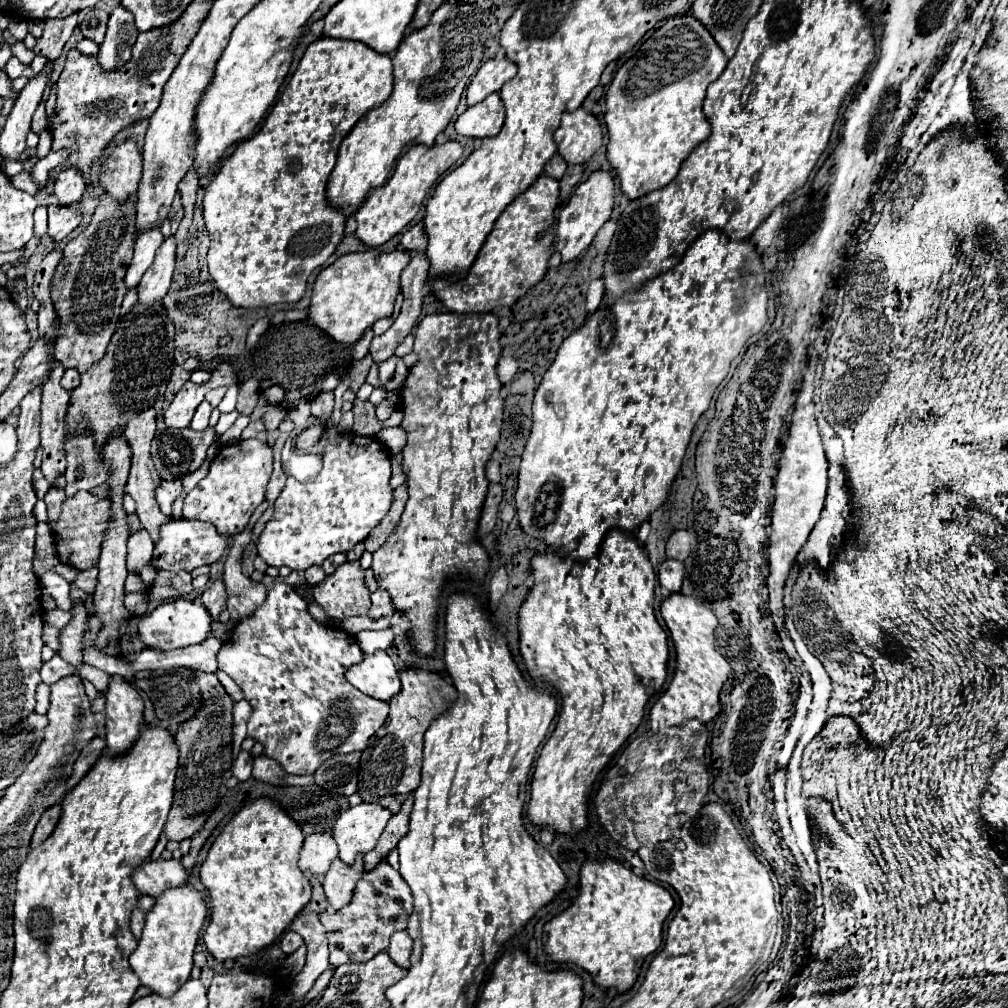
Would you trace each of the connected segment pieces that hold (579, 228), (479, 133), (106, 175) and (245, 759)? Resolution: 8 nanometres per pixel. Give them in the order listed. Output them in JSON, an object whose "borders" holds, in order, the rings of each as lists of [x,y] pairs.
{"borders":[[[[594,170],[584,184],[578,184],[572,192],[568,204],[558,214],[556,224],[556,250],[562,256],[562,262],[576,260],[594,240],[598,230],[604,226],[604,222],[610,218],[614,206],[614,178],[606,170]]],[[[494,92],[492,96],[486,96],[476,106],[470,106],[462,116],[456,120],[456,132],[460,136],[470,138],[488,138],[496,136],[504,124],[504,104],[500,100],[500,94]]],[[[126,140],[114,148],[110,158],[104,162],[100,172],[100,184],[104,190],[124,204],[132,194],[136,194],[142,176],[142,156],[138,154],[136,142]]],[[[240,752],[238,758],[234,760],[232,774],[238,780],[248,780],[250,778],[250,772],[252,772],[252,754],[250,752]]]]}

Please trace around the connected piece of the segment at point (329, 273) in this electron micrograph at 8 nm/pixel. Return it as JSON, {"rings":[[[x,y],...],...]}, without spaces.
{"rings":[[[378,248],[340,256],[334,264],[324,268],[314,282],[312,302],[308,308],[310,320],[336,342],[348,346],[354,344],[378,318],[392,314],[394,300],[400,292],[400,272],[408,266],[410,258],[412,254],[408,250],[384,252]]]}

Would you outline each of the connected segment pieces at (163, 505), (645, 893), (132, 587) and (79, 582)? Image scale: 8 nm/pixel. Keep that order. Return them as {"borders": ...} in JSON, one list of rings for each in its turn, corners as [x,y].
{"borders":[[[[160,480],[156,488],[156,500],[164,514],[172,514],[172,502],[182,492],[180,480]]],[[[614,858],[586,862],[580,868],[578,898],[574,900],[574,904],[570,904],[570,908],[566,908],[562,914],[554,916],[544,926],[546,954],[550,956],[552,962],[574,962],[580,968],[588,970],[592,974],[594,982],[600,984],[602,988],[614,986],[618,992],[624,992],[634,984],[644,958],[648,954],[656,952],[658,946],[662,944],[662,924],[672,908],[674,908],[674,898],[670,896],[670,892],[664,886],[660,886],[652,880],[646,880],[642,876],[636,876],[632,872],[632,868],[624,866],[622,862],[618,862]]],[[[128,572],[124,590],[126,590],[126,594],[128,594],[128,592],[144,592],[144,590],[146,590],[146,584],[144,584],[144,580],[142,580],[136,572]]],[[[94,568],[80,570],[78,576],[76,576],[76,580],[74,580],[72,584],[74,584],[76,588],[92,594],[92,592],[94,592],[94,584],[96,584],[96,576],[98,576],[98,570],[94,570]]]]}

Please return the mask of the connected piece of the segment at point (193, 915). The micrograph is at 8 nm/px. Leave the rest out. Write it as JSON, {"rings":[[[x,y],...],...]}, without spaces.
{"rings":[[[192,886],[166,890],[154,904],[154,908],[146,914],[146,926],[142,938],[138,940],[136,950],[130,954],[130,966],[134,974],[140,978],[140,984],[150,992],[170,998],[176,990],[190,978],[192,972],[192,954],[198,942],[198,934],[202,930],[206,918],[206,906],[202,892]]]}

